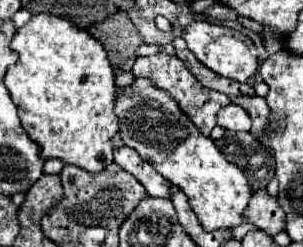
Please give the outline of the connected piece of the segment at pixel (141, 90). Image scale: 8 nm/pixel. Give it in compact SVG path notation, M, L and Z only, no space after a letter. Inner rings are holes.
M135 78L135 84L127 94L117 92L115 114L119 116L119 132L125 146L139 152L161 176L179 186L205 230L235 228L245 222L243 210L253 194L245 172L237 164L229 162L211 138L205 138L197 126L181 114L177 102L163 90L155 88L147 78Z

